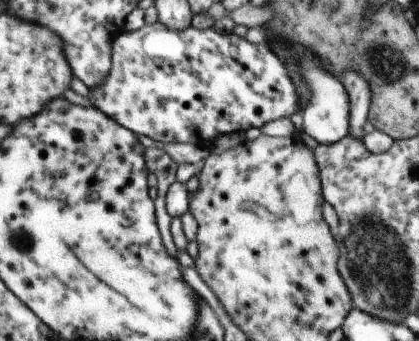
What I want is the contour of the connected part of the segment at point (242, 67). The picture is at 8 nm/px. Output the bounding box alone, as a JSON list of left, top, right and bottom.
[88,22,301,150]

